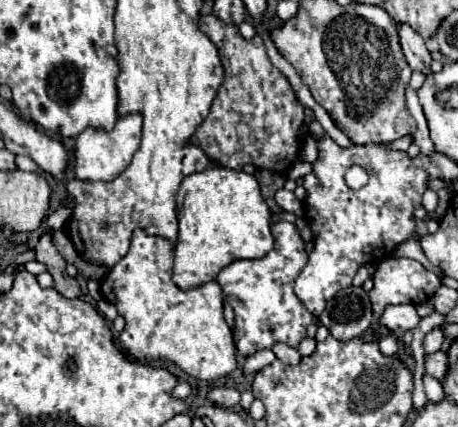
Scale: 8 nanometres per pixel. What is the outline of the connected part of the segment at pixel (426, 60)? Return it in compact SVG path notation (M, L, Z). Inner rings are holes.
M394 23L394 25L398 29L400 47L402 47L402 53L408 61L408 65L412 69L424 71L428 75L428 65L430 65L432 57L430 57L430 51L426 49L426 45L424 45L424 39L408 23Z

